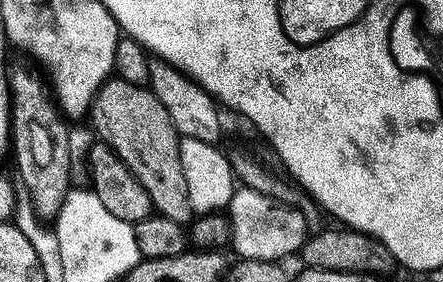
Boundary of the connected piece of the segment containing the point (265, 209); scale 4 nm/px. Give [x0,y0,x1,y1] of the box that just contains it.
[228,186,311,261]

